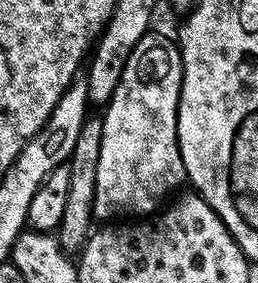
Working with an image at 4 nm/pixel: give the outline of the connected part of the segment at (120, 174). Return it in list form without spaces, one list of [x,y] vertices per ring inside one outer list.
[[[150,31],[142,39],[138,39],[138,47],[130,51],[130,59],[126,59],[126,71],[122,71],[122,79],[102,113],[102,152],[98,155],[98,179],[94,183],[92,208],[93,218],[97,222],[112,223],[133,215],[155,214],[165,204],[164,196],[172,192],[175,194],[175,189],[180,184],[185,184],[186,174],[176,130],[181,83],[179,44],[173,38],[171,41],[156,31]]]

